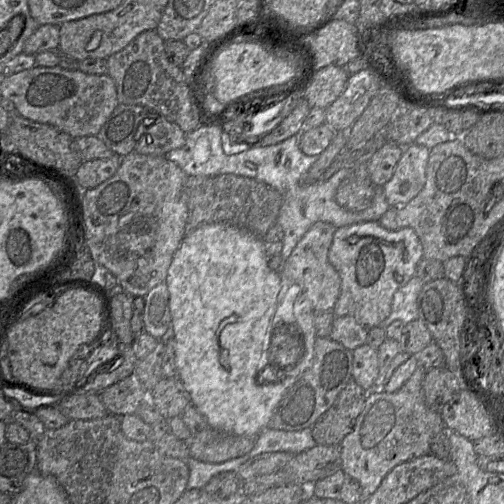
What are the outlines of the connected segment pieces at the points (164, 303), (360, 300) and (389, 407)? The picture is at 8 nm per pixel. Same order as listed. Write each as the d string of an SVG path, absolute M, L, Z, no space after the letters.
M167 284L156 285L144 296L144 300L145 330L154 338L160 340L172 321Z
M361 222L337 228L328 252L328 260L341 279L340 294L332 309L334 316L352 316L367 329L379 327L391 313L395 292L416 275L416 267L422 259L422 244L412 228L388 231L379 222Z
M417 367L395 392L368 392L353 430L340 442L342 470L360 483L362 499L373 494L395 466L430 454L431 440L446 428L440 412L430 409L424 401L422 382L426 372Z

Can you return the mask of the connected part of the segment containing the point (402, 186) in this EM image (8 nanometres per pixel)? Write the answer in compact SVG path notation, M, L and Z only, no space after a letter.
M424 145L404 147L392 178L382 186L390 207L407 204L423 189L429 156L430 149Z

